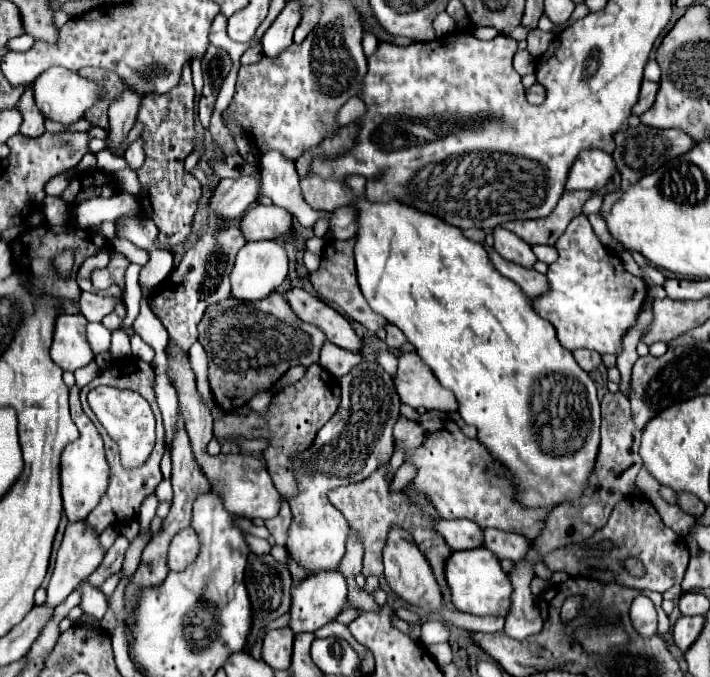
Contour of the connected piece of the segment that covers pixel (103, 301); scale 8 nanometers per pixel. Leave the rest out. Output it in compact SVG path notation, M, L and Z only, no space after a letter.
M124 290L120 296L100 296L100 294L86 294L82 292L80 298L80 310L90 322L100 322L106 314L110 314L116 308L116 302L124 300Z

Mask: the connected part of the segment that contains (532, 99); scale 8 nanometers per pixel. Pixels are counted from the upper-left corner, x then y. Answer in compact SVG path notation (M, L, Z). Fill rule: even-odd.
M536 82L532 88L526 90L526 98L530 104L542 104L546 100L546 88Z

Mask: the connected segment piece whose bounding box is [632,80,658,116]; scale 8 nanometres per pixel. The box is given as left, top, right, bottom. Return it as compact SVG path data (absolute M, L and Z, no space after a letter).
M644 80L642 82L642 90L640 90L640 98L638 98L636 106L632 108L632 114L636 114L636 116L644 114L654 104L656 92L658 92L658 84L656 82L650 82L650 80Z

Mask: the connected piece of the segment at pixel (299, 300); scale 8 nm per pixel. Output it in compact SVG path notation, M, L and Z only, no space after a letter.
M292 288L284 294L284 298L302 322L320 328L332 344L352 352L358 352L362 348L362 338L356 336L348 318L324 304L322 300L318 300L316 296L308 294L302 288Z

